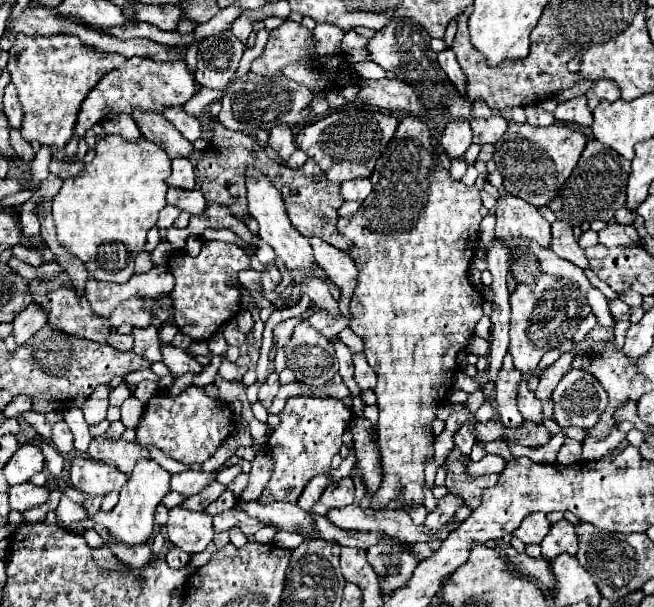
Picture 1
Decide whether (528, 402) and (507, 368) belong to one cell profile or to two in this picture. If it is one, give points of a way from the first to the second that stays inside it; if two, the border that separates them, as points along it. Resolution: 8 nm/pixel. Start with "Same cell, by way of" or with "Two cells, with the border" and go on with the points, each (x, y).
Two cells, with the border (523, 381), (520, 383), (518, 389), (517, 406), (520, 410), (521, 416), (524, 417), (525, 420)

